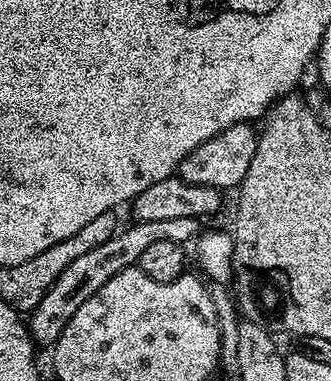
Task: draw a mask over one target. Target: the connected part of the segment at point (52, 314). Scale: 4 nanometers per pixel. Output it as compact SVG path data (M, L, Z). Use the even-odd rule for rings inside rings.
M196 218L135 221L133 225L127 230L126 227L119 229L118 233L112 236L112 240L104 240L104 244L99 244L96 248L92 248L92 252L87 252L84 256L78 257L73 264L68 264L68 268L60 272L56 284L52 284L52 288L44 292L44 300L40 300L40 304L36 304L36 308L29 311L28 329L31 338L39 347L53 347L60 332L64 332L64 324L72 320L76 308L80 308L80 304L84 304L88 296L100 292L100 288L104 288L104 284L112 276L116 276L116 272L124 272L124 268L137 266L140 256L152 243L172 240L186 244L197 238L200 233L200 222Z

